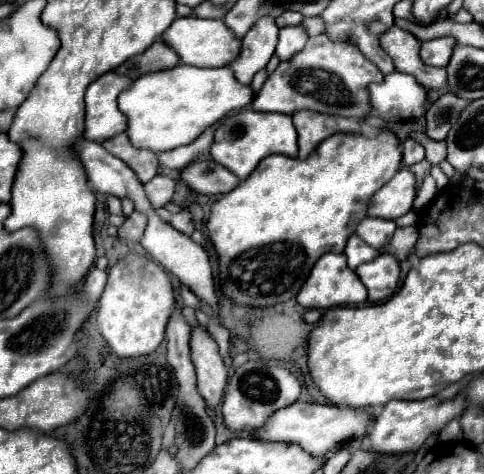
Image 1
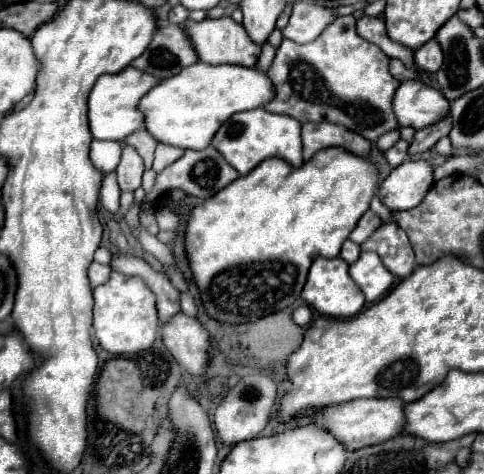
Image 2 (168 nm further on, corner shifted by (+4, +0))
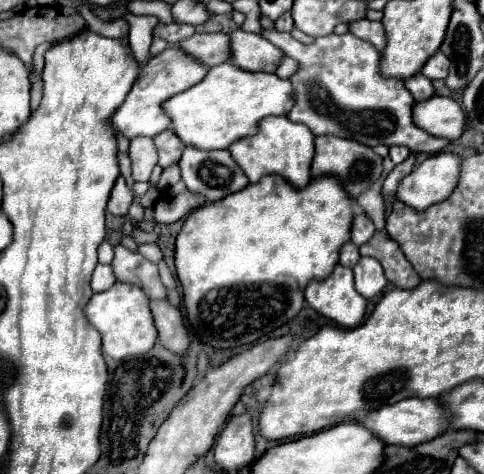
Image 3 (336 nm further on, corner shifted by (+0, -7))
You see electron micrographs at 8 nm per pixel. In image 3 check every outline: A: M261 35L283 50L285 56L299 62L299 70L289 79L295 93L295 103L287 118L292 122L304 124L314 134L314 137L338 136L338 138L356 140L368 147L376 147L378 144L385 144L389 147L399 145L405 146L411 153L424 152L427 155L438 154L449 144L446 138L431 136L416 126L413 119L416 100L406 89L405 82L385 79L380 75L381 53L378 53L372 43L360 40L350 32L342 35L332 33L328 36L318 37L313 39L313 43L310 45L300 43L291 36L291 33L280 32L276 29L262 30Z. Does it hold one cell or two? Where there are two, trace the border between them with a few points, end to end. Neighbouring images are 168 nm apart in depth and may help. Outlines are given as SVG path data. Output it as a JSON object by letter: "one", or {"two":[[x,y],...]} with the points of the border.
{"A":"one"}

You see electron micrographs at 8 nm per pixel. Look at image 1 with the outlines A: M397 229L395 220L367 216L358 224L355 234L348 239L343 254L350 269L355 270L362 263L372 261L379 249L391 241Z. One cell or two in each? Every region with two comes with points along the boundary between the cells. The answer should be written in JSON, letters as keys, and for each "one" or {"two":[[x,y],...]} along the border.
{"A":{"two":[[354,234],[366,242],[378,249]]}}

